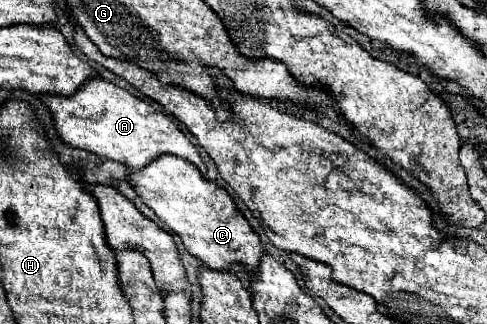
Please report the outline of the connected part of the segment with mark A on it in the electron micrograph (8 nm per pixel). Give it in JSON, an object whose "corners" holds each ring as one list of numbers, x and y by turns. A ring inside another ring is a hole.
{"corners":[[91,77,73,95,39,95,53,117,53,127,61,141,69,147,79,147,91,151,99,157,123,163,131,169,141,169,151,163,157,155,171,153,183,157,199,167,205,175,205,163,199,157,195,145,185,137,185,133,161,111,151,109,149,101,137,99,129,91,105,81,101,77]]}

